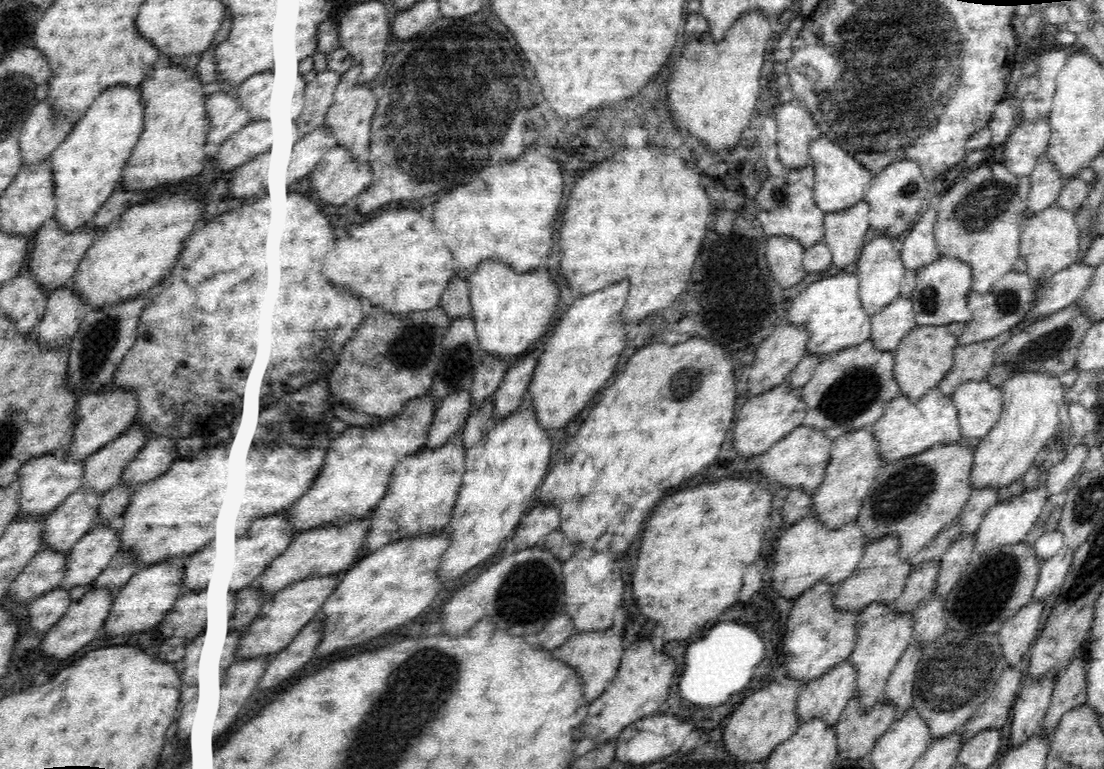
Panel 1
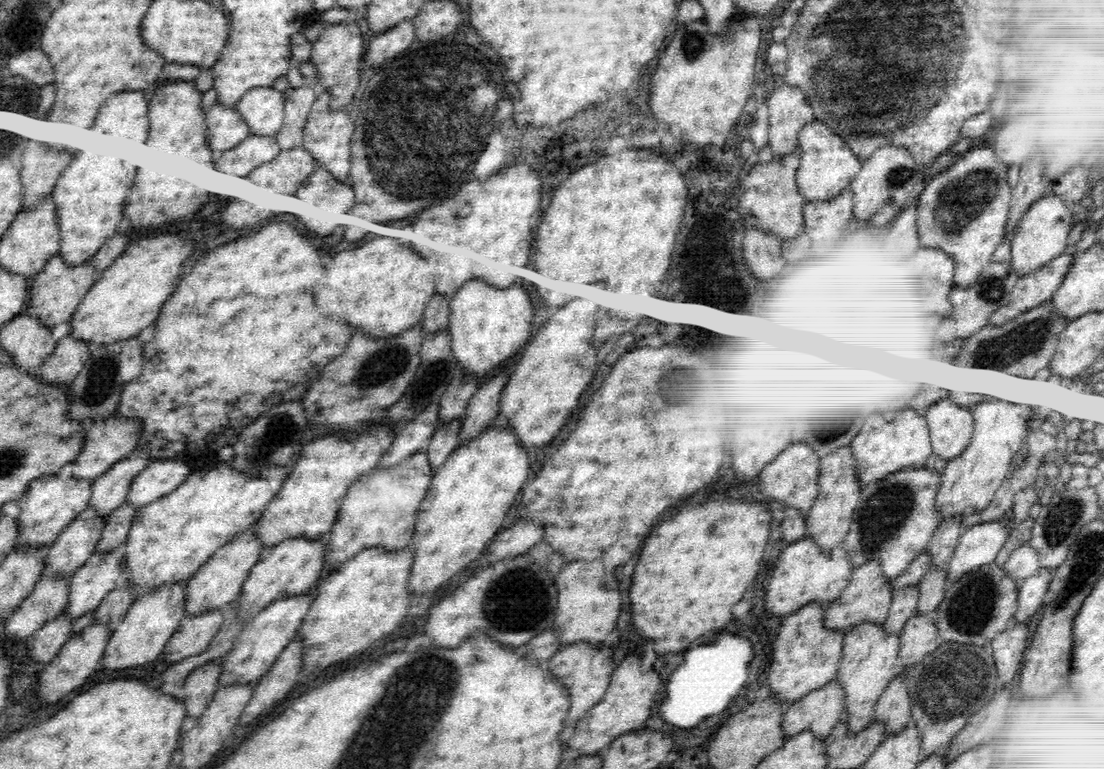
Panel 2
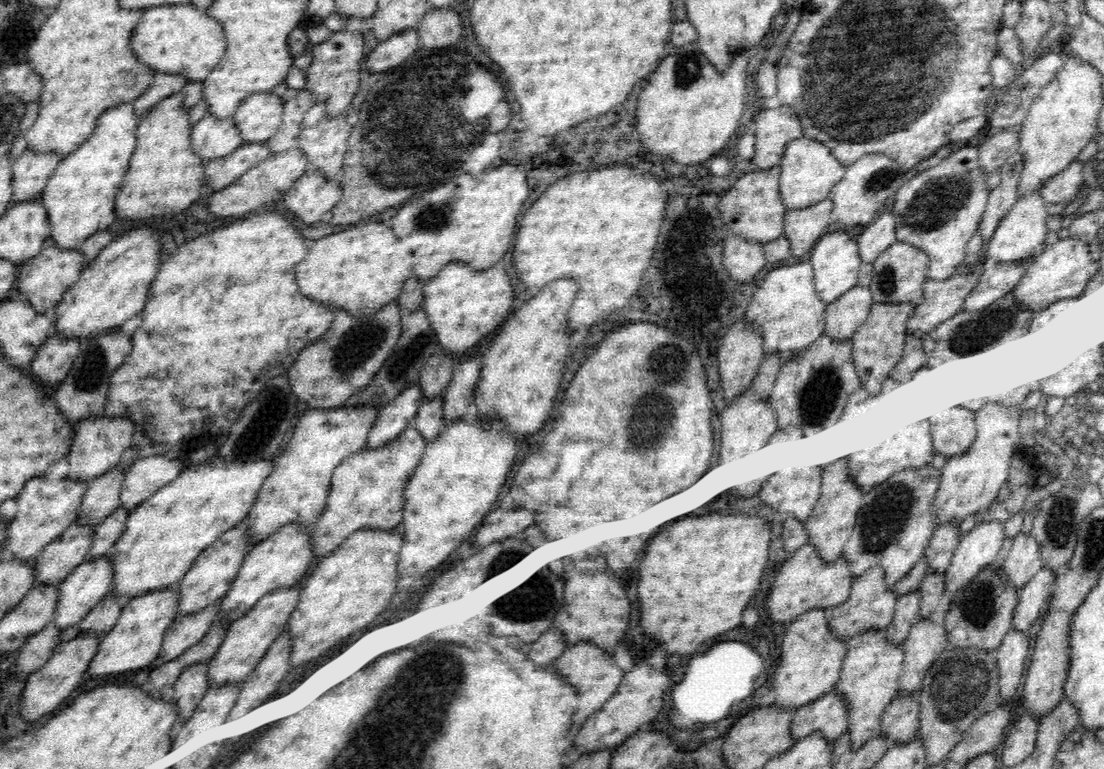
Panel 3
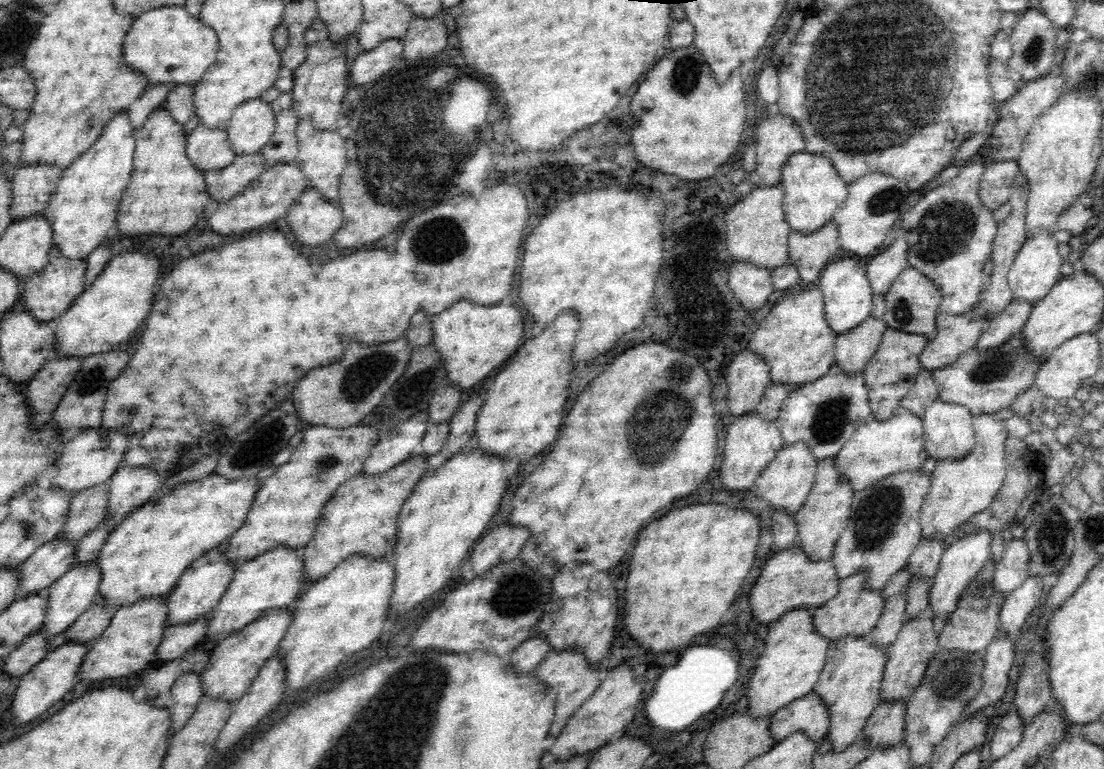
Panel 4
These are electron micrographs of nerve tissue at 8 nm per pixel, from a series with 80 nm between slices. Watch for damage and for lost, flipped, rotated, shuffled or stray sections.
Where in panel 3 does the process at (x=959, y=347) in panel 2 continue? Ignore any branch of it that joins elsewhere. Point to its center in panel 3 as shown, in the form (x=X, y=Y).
(x=913, y=359)

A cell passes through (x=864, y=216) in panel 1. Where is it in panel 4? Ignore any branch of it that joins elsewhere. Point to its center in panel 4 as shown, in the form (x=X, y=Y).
(x=810, y=252)

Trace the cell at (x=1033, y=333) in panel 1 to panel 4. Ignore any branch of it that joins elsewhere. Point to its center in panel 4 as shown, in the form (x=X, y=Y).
(x=987, y=381)

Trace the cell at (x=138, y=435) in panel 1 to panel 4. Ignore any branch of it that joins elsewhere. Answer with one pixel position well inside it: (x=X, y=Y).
(x=88, y=508)

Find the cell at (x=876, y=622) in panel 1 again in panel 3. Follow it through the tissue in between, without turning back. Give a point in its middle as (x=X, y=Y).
(x=869, y=678)

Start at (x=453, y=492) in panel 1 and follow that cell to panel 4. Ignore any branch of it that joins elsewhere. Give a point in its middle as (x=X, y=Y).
(x=361, y=517)

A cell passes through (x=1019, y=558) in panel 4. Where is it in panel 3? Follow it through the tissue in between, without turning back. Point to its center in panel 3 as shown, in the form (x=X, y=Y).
(x=1024, y=560)

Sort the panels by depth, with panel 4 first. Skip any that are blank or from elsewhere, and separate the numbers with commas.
4, 3, 2, 1

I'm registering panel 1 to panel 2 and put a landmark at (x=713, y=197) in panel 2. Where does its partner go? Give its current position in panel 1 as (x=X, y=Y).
(x=729, y=215)

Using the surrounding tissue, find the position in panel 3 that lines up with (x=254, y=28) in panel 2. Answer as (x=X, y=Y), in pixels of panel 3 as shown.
(x=258, y=31)

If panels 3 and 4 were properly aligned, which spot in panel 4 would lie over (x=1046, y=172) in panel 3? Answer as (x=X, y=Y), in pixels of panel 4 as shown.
(x=1056, y=194)

